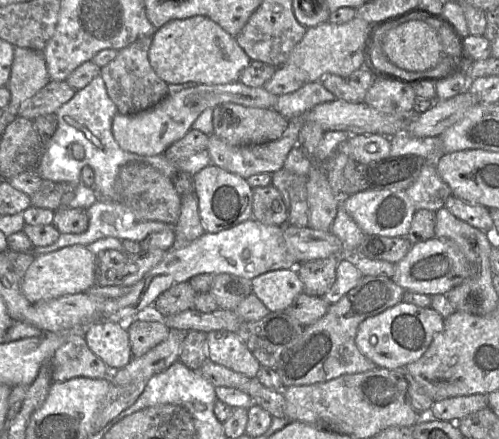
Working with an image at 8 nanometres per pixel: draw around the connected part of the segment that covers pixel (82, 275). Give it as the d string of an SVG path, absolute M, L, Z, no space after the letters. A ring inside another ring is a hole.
M81 244L35 255L33 263L23 277L21 291L31 304L64 295L82 293L95 285L95 262L96 255L87 246Z

